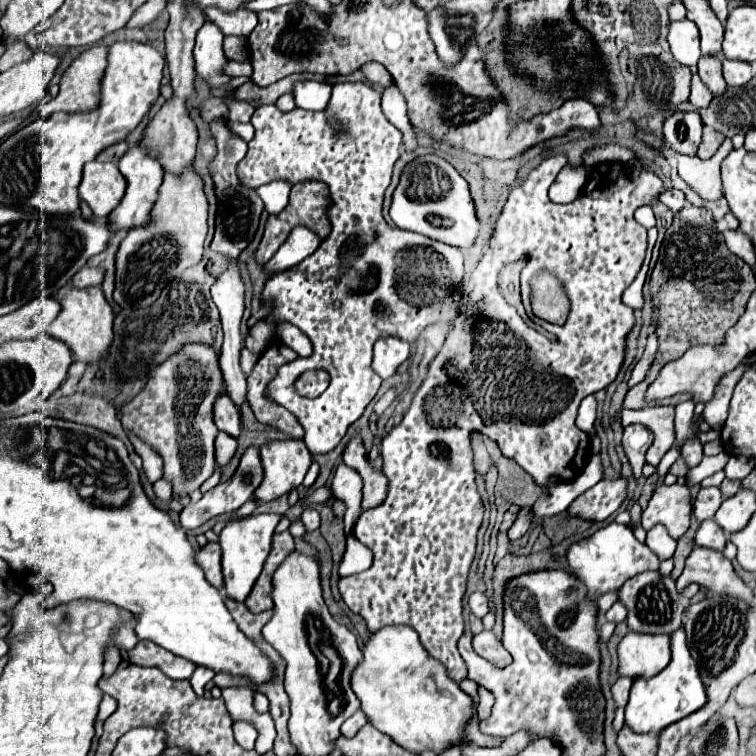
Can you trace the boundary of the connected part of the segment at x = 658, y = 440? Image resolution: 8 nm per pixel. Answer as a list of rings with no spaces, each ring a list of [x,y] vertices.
[[[654,406],[642,410],[624,410],[622,424],[640,422],[648,426],[654,434],[654,444],[646,454],[646,462],[658,466],[662,456],[670,450],[674,442],[674,408],[672,406]]]

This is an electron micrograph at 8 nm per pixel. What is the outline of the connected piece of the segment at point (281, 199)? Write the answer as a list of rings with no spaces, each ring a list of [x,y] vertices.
[[[272,180],[264,186],[260,186],[256,192],[262,198],[262,202],[266,206],[266,212],[268,214],[278,214],[288,204],[290,188],[292,188],[292,184],[286,182],[286,180]]]

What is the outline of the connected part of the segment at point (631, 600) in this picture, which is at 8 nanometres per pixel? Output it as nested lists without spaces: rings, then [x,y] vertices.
[[[658,570],[656,572],[642,572],[634,578],[630,578],[622,588],[620,588],[620,600],[628,608],[628,628],[634,632],[644,632],[644,634],[672,634],[676,628],[682,626],[680,616],[684,612],[684,600],[676,590],[674,578],[662,576]]]

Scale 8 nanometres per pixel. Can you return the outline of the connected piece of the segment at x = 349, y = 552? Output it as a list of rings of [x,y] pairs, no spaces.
[[[352,534],[346,536],[346,552],[340,562],[340,576],[350,576],[364,572],[372,566],[372,550],[360,544]]]

